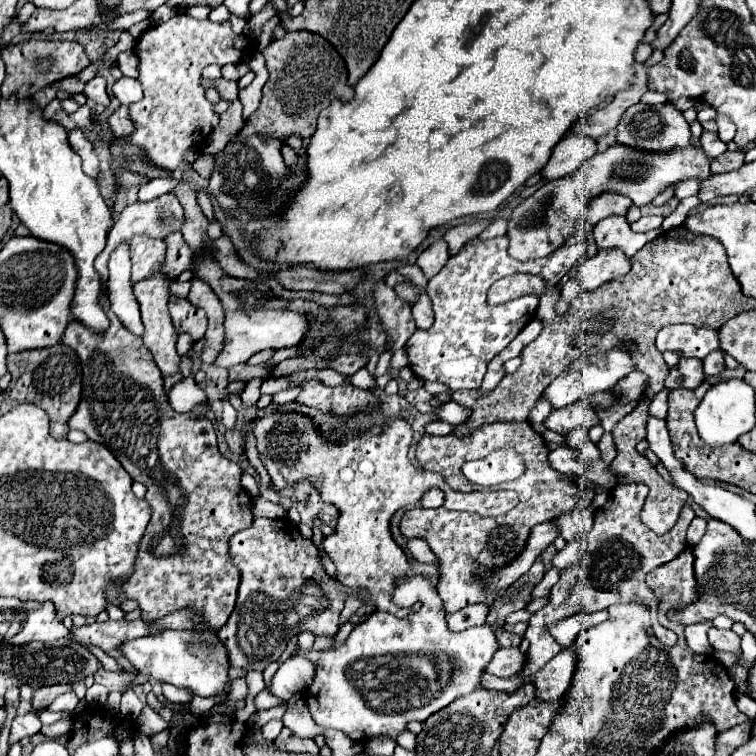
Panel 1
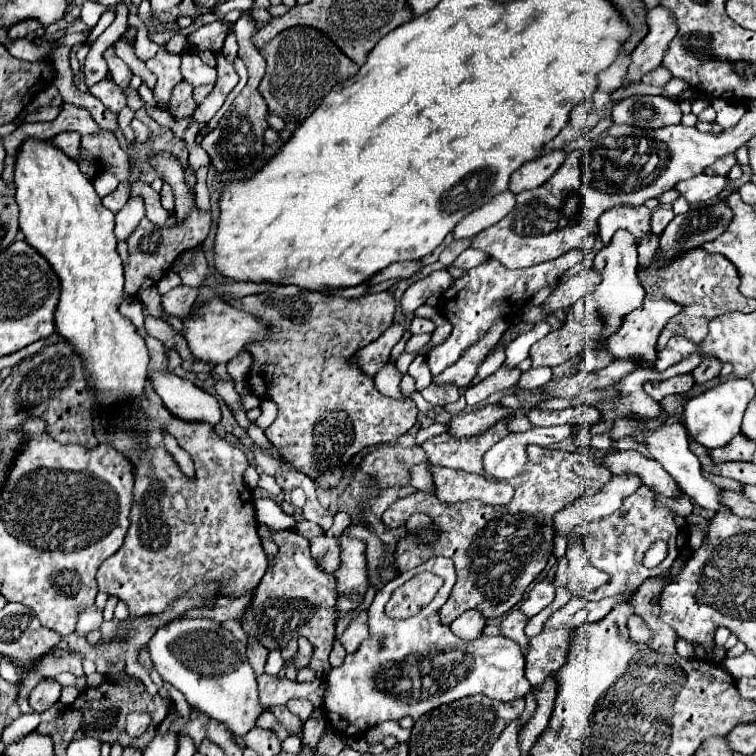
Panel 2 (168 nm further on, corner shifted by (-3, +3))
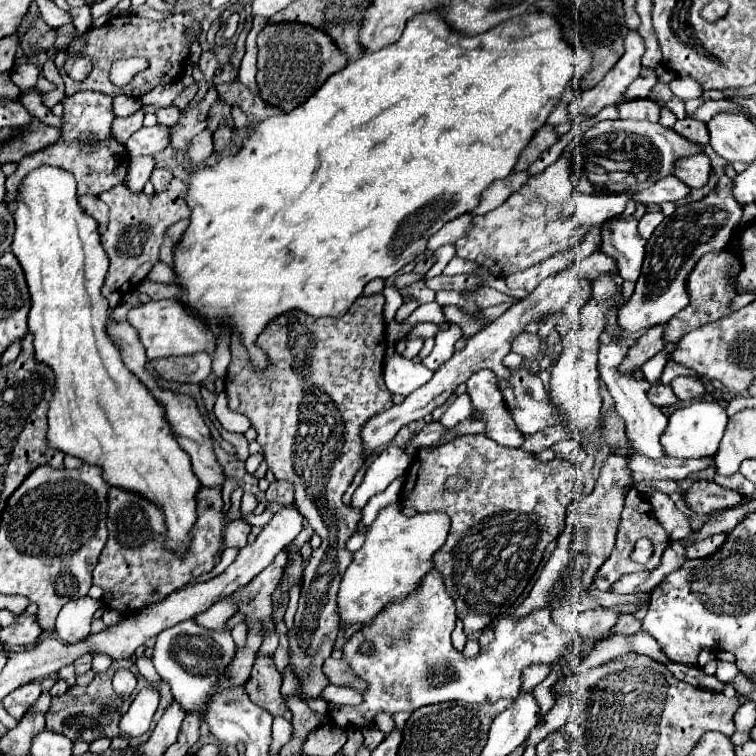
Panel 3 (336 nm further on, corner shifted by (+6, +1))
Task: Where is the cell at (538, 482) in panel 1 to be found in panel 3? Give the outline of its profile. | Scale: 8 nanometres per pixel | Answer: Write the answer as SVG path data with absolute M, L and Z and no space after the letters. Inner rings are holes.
M458 435L450 443L418 449L418 457L406 473L400 503L404 507L414 507L418 513L440 511L452 519L448 539L434 555L434 567L442 573L446 591L456 603L456 615L462 619L464 633L470 637L512 609L540 565L546 545L564 529L568 505L582 495L584 473L568 459L552 459L542 463L534 453L500 447L486 435ZM448 475L464 475L468 485L460 491L449 491L444 487L444 479Z

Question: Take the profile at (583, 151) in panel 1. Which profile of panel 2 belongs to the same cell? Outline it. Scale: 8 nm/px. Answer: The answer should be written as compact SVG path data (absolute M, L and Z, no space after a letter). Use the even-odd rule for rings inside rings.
M559 149L559 151L553 151L549 155L543 155L539 159L525 163L521 169L517 169L511 175L509 191L521 193L525 189L535 189L535 187L543 185L559 169L559 165L565 161L565 157L567 157L567 153Z

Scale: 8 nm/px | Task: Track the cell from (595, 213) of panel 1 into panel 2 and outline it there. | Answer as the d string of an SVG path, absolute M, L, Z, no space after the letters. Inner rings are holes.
M621 205L603 213L603 217L599 219L599 237L607 245L617 229L627 229L633 233L635 241L641 243L651 235L649 221L651 221L651 211L645 205L641 207Z

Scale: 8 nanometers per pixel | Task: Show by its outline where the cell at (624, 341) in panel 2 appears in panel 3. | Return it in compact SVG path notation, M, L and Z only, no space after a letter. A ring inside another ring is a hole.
M722 179L716 191L710 191L702 201L678 205L670 217L664 217L660 227L646 243L646 257L636 281L636 291L630 301L618 311L618 327L622 331L642 331L662 323L668 323L678 311L688 305L688 293L684 277L696 265L696 261L710 251L722 251L728 243L728 235L736 231L742 219L742 209L732 195L732 181Z

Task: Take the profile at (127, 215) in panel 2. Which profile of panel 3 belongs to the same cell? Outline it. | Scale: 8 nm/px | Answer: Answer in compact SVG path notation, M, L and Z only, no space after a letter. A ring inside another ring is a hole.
M134 157L134 159L130 159L130 167L128 167L128 175L126 175L124 185L132 193L142 193L144 183L150 179L152 169L154 169L154 159L152 157Z

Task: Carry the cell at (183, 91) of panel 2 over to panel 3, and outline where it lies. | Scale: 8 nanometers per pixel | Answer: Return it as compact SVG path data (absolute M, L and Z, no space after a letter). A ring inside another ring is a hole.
M176 81L176 83L168 83L168 85L162 85L162 87L148 91L146 95L140 97L140 101L144 107L150 107L150 109L170 107L180 97L182 91L184 91L184 83Z

